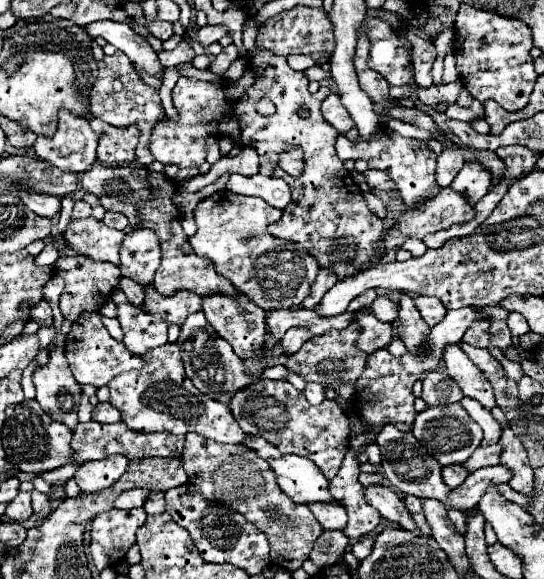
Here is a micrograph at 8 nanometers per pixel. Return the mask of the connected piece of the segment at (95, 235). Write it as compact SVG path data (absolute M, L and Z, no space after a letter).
M86 217L68 223L64 231L64 241L82 255L90 255L92 259L102 259L120 265L118 251L124 235L124 231L108 229L102 221Z

